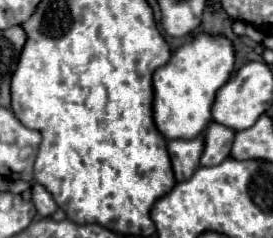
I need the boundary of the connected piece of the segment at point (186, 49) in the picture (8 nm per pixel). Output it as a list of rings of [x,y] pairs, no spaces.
[[[201,33],[181,45],[165,63],[153,73],[153,119],[165,139],[195,139],[211,121],[211,105],[217,89],[229,79],[235,55],[233,45],[225,37]]]

